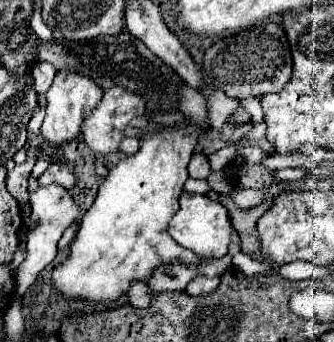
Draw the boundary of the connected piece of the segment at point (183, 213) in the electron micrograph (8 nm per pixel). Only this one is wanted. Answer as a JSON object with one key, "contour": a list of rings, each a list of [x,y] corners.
{"contour":[[[183,191],[179,197],[179,211],[169,223],[169,235],[185,249],[195,251],[203,257],[223,257],[227,253],[229,235],[231,235],[231,221],[227,209],[209,199],[207,195],[197,195]]]}

